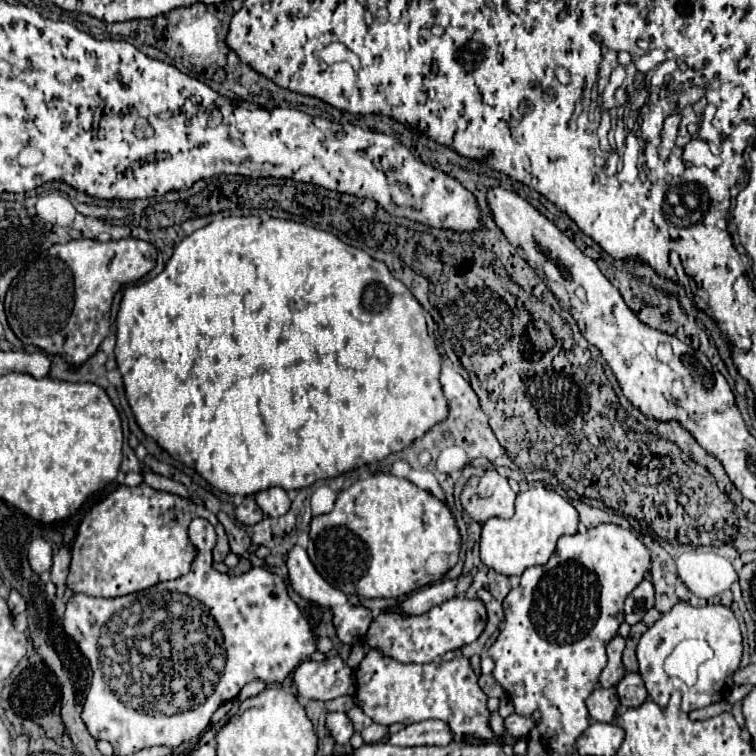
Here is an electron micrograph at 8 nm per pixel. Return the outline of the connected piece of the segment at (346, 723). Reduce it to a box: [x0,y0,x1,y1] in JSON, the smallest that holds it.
[326,712,354,746]

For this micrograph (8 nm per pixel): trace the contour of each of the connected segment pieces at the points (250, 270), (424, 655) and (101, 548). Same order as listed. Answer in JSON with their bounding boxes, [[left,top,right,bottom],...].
[[116,216,448,496],[362,596,486,662],[66,484,230,598]]

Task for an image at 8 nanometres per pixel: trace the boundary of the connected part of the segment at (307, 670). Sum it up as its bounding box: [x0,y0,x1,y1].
[292,656,356,702]

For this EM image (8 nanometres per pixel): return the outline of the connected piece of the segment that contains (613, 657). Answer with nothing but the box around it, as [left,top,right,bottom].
[600,636,626,688]

